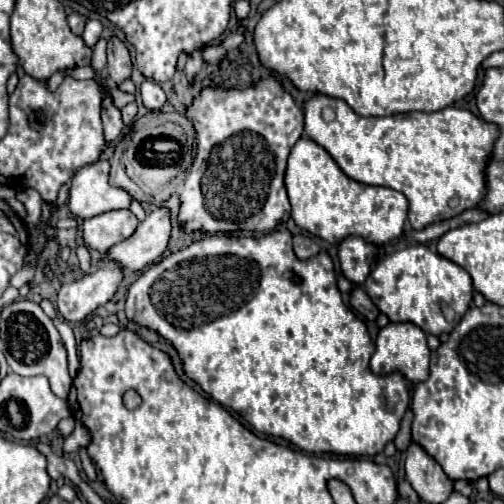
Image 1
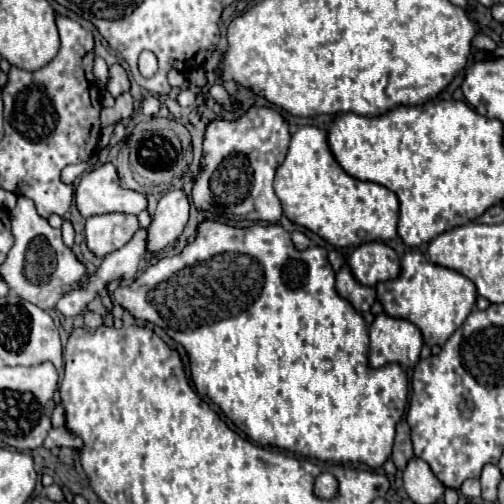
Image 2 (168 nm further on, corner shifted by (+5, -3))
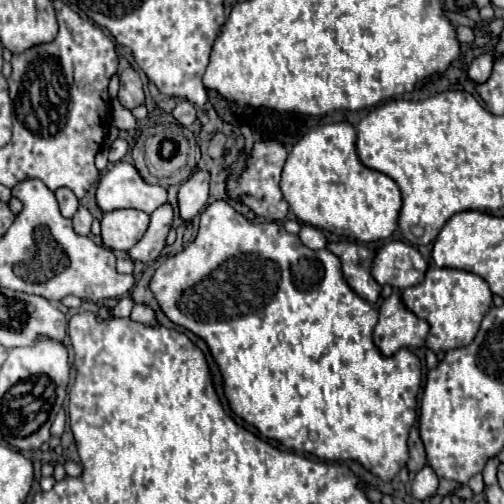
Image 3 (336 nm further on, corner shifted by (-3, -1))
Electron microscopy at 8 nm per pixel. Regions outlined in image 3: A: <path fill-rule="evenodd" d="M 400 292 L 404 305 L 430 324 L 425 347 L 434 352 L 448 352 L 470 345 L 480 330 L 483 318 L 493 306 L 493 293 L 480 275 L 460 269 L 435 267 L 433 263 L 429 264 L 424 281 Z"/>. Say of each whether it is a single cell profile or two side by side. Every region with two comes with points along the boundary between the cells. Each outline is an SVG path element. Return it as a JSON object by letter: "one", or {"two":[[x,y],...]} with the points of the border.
{"A":"one"}

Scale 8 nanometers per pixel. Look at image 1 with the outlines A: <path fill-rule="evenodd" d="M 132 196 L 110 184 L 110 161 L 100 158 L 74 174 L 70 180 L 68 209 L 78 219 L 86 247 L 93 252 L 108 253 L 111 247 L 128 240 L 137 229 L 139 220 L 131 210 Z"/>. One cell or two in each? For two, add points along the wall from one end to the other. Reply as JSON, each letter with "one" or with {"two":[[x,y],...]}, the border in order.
{"A":{"two":[[127,209],[110,209],[87,217],[80,222]]}}

